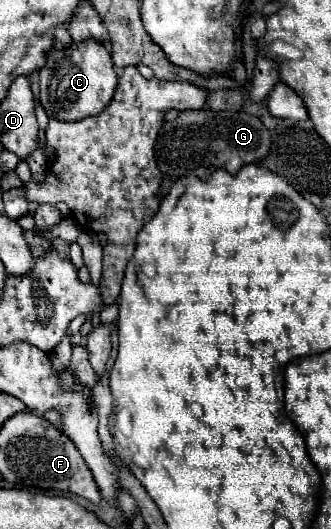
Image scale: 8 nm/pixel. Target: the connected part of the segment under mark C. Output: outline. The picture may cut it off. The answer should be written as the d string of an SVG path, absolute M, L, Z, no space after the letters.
M86 40L86 44L72 42L62 48L54 46L46 56L46 64L40 68L40 104L52 118L80 120L98 114L110 102L116 82L118 76L110 52L98 40Z

